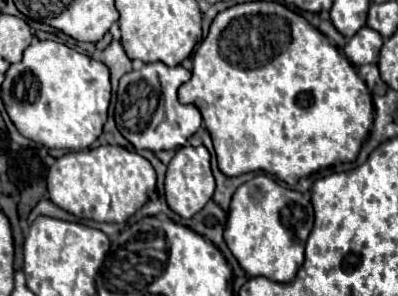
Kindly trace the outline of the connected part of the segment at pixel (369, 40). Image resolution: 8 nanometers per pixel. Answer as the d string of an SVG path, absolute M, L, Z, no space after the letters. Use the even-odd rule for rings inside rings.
M362 27L346 45L344 53L354 65L364 65L364 63L376 63L378 53L382 49L382 37L378 31L370 27Z

